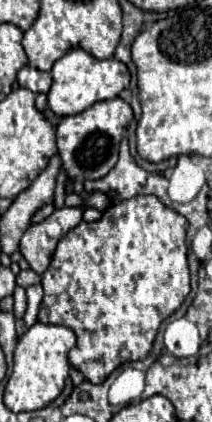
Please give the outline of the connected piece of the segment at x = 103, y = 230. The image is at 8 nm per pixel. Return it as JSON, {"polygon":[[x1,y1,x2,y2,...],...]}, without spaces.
{"polygon":[[136,196,110,204,100,220,78,224,58,242,52,262,42,274,44,298,38,322,66,326,76,334,76,346,70,350,68,360,88,382,100,384,120,364,144,360,152,350,160,324,190,294,186,226,186,218,166,208,156,196]]}

